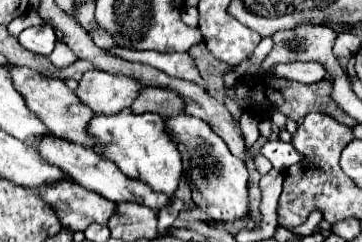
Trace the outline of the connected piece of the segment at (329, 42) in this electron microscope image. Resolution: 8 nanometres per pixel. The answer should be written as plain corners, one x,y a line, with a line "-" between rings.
299,25
295,29
281,29
271,35
273,49
263,61
263,71
275,63
317,61
332,77
342,75
344,71
333,55
336,37
337,33
327,25

